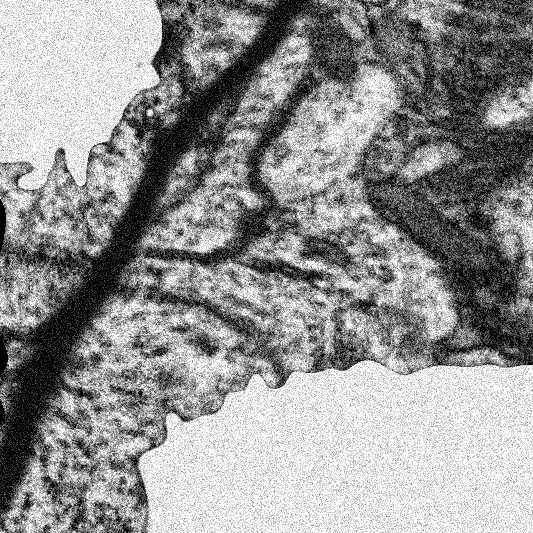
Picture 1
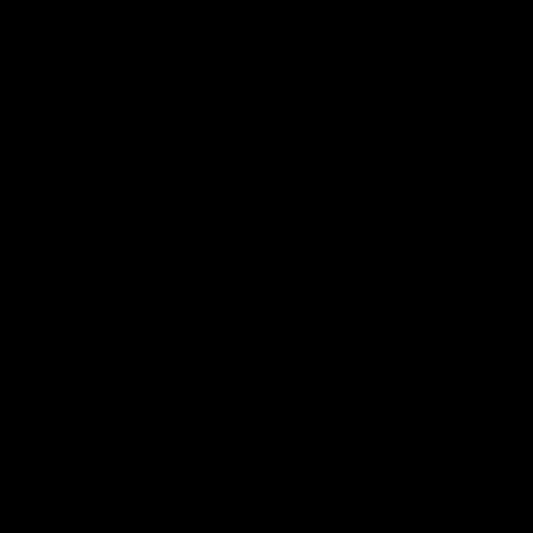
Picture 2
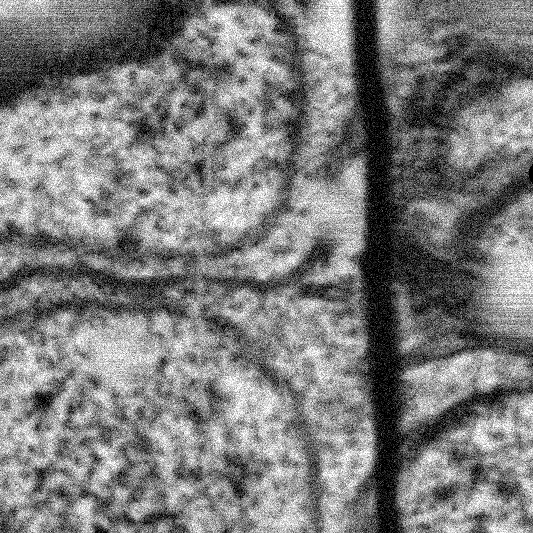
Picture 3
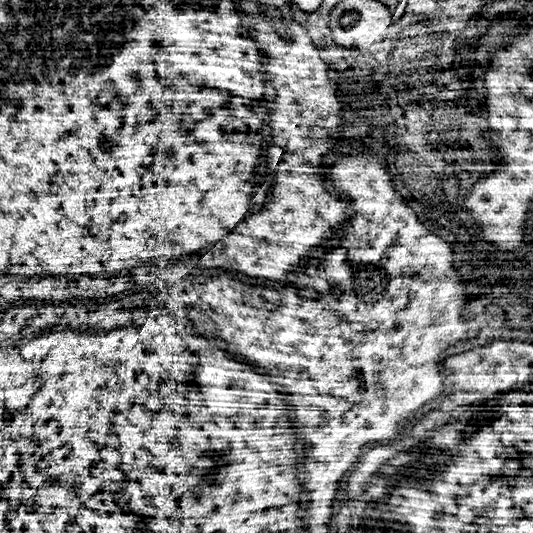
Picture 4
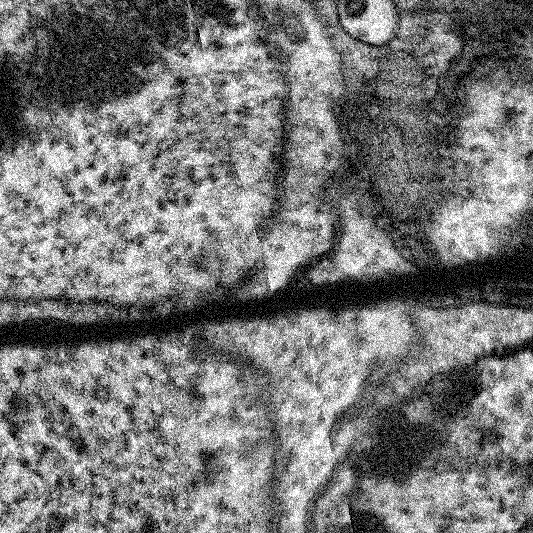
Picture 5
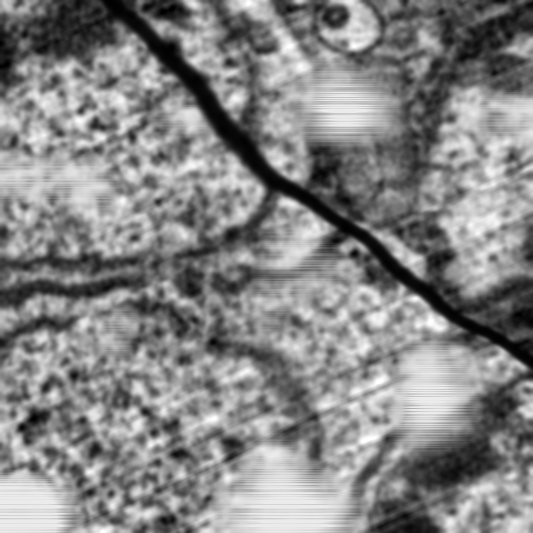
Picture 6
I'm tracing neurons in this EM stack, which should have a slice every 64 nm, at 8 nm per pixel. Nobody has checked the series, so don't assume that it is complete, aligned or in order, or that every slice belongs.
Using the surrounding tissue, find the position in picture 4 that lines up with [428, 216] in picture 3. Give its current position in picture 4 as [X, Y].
[494, 201]

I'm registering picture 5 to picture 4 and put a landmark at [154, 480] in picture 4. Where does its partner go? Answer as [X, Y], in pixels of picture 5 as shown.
[156, 480]

